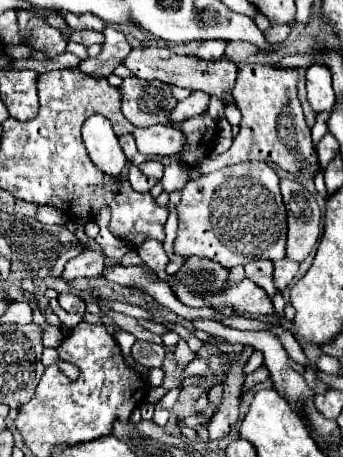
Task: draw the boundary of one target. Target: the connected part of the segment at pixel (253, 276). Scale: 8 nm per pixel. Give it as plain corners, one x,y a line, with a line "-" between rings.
250,261
246,265
246,277
260,285
270,297
278,291
272,283
272,261

